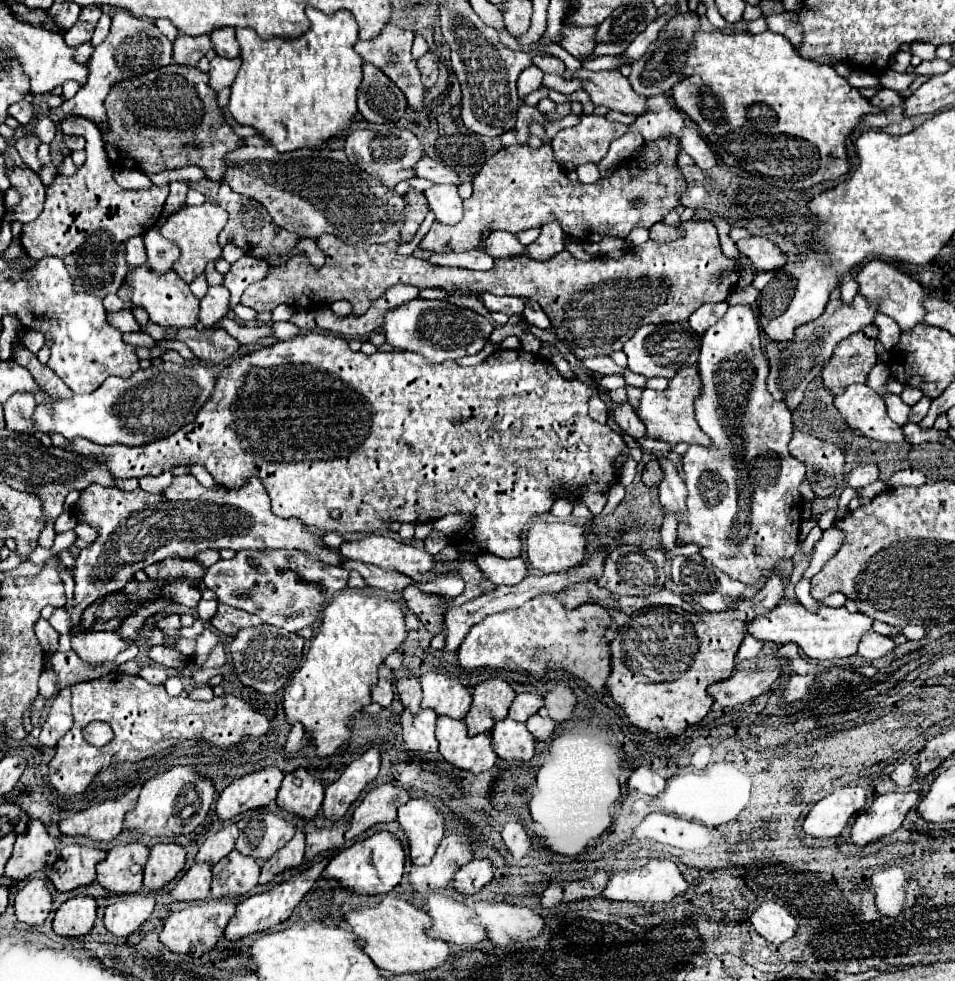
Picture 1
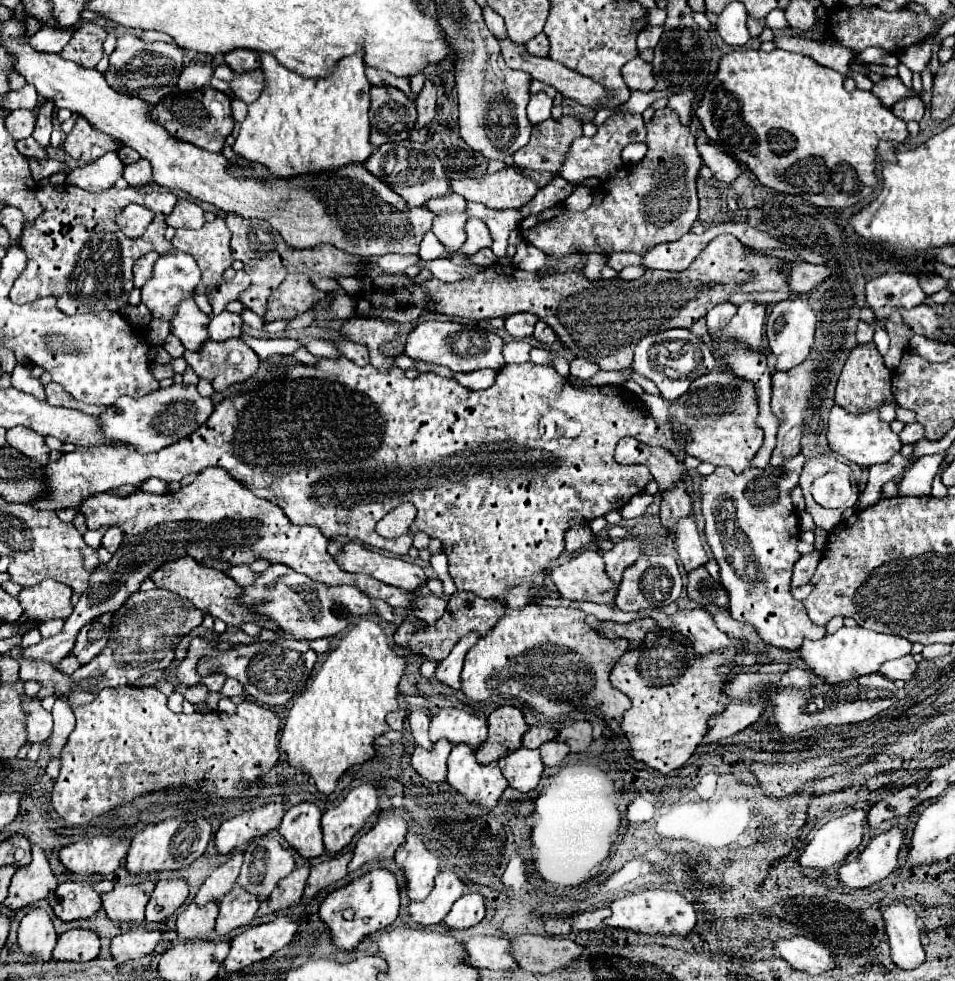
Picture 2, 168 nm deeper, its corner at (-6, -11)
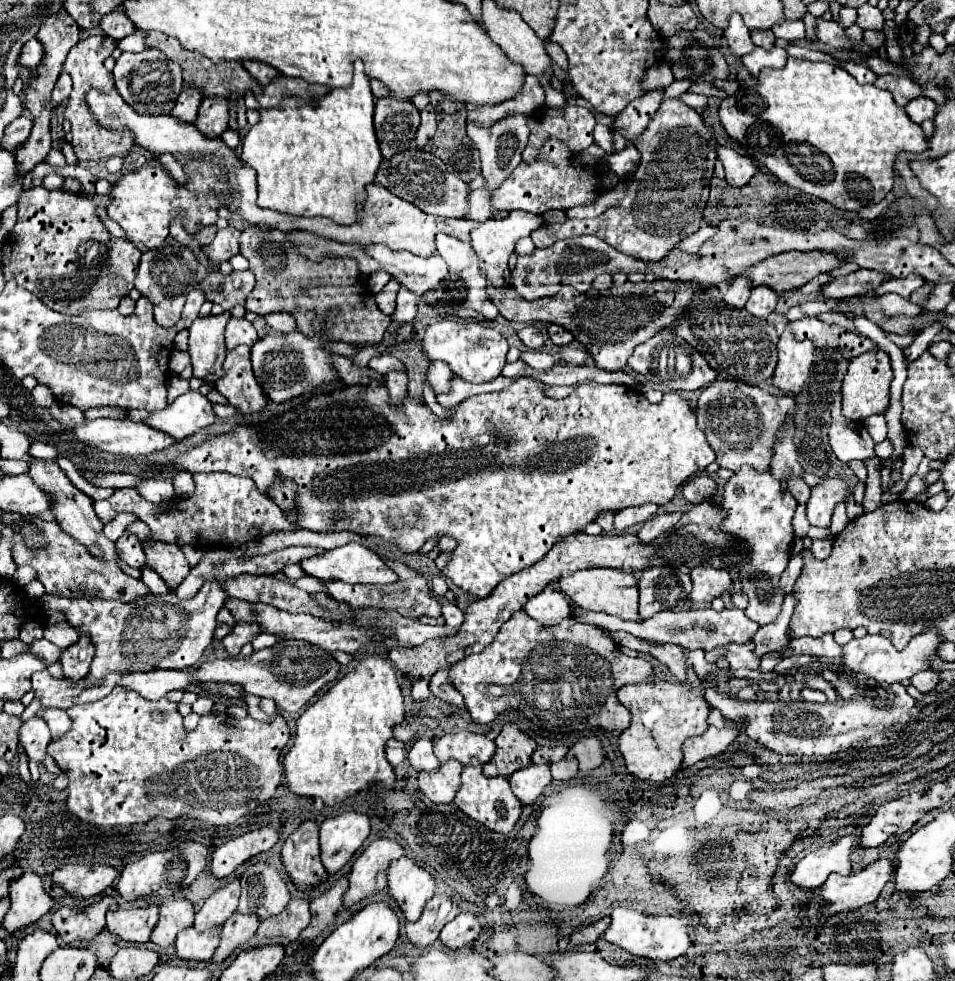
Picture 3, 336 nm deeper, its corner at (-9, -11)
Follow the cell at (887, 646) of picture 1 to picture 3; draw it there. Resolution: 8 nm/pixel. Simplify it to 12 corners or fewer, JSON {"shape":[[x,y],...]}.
{"shape":[[917,673],[911,683],[921,693],[931,693],[939,673]]}

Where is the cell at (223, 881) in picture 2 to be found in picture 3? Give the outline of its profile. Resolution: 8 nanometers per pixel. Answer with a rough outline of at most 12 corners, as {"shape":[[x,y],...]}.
{"shape":[[239,879],[221,887],[195,915],[195,929],[221,927],[239,903]]}

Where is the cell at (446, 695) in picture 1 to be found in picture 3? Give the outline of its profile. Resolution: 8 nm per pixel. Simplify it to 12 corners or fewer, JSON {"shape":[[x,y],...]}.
{"shape":[[455,731],[435,741],[441,763],[471,759],[485,765],[495,743],[479,733]]}

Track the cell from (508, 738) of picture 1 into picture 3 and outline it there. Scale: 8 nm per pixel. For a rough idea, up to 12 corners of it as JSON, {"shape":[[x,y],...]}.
{"shape":[[531,763],[509,777],[515,797],[533,805],[551,781],[549,765]]}

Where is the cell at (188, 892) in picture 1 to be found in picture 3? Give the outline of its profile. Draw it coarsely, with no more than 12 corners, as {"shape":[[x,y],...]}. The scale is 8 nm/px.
{"shape":[[189,927],[177,935],[183,961],[209,961],[219,945],[219,929]]}

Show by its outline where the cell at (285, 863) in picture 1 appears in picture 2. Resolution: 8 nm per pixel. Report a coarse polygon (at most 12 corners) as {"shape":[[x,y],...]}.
{"shape":[[300,863],[274,893],[260,903],[258,915],[294,905],[304,893],[310,863]]}

